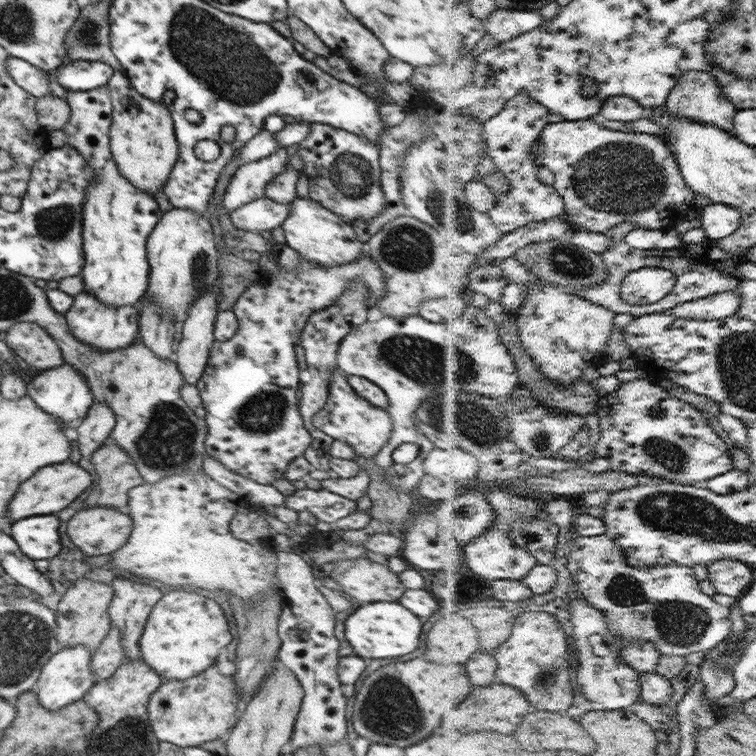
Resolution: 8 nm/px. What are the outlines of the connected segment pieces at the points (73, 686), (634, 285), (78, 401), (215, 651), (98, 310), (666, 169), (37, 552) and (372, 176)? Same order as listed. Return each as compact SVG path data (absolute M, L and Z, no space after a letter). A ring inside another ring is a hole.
M86 646L64 647L60 652L53 654L40 669L40 676L32 689L36 698L38 698L38 702L40 702L40 706L54 712L58 708L64 708L84 698L84 695L95 683L94 679L96 679L92 674L92 668L90 668L92 656L93 653Z
M646 266L628 274L620 296L624 296L630 304L654 304L668 297L678 281L678 275L673 270Z
M66 363L38 374L27 385L27 396L36 402L38 408L46 410L50 416L56 416L56 420L64 426L64 429L76 428L86 418L89 408L95 402L88 386L84 376L76 368Z
M170 592L153 607L139 640L141 658L165 680L186 680L204 672L232 640L218 604L200 596Z
M87 291L74 297L73 305L65 314L65 320L73 338L102 353L128 349L128 346L135 342L135 338L139 334L139 311L136 306L110 308Z
M597 118L588 119L587 121L571 121L565 119L563 122L556 122L556 124L551 124L547 127L542 137L540 137L540 141L534 145L534 158L540 162L540 166L546 166L556 174L556 186L560 194L564 196L572 225L580 226L582 231L608 233L616 225L625 222L636 222L638 227L645 228L646 230L676 229L680 222L688 220L690 210L697 207L696 192L685 178L678 156L674 154L670 144L658 135L610 130L610 128L604 128Z
M56 514L22 518L10 525L9 535L32 560L51 559L62 550Z
M318 123L310 126L308 138L299 143L300 156L306 164L304 172L311 186L308 198L348 222L382 213L386 198L380 184L379 145L344 129Z

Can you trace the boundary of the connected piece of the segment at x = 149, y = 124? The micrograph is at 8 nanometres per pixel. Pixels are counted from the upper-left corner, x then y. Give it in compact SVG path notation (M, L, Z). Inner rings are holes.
M113 71L107 87L113 106L109 130L112 158L120 174L132 186L154 197L158 192L162 192L179 157L179 146L171 114L166 106L144 98L142 94L136 92L123 71Z

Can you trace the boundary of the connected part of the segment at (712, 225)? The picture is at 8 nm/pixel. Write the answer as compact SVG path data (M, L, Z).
M714 203L700 208L700 223L706 228L708 236L721 241L736 234L744 224L744 213L728 203Z

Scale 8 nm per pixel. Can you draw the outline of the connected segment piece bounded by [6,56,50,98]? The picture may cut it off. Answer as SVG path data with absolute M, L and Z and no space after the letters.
M12 56L8 58L6 67L8 67L8 73L12 75L16 84L32 93L35 98L50 94L50 81L46 77L46 72L41 68Z

